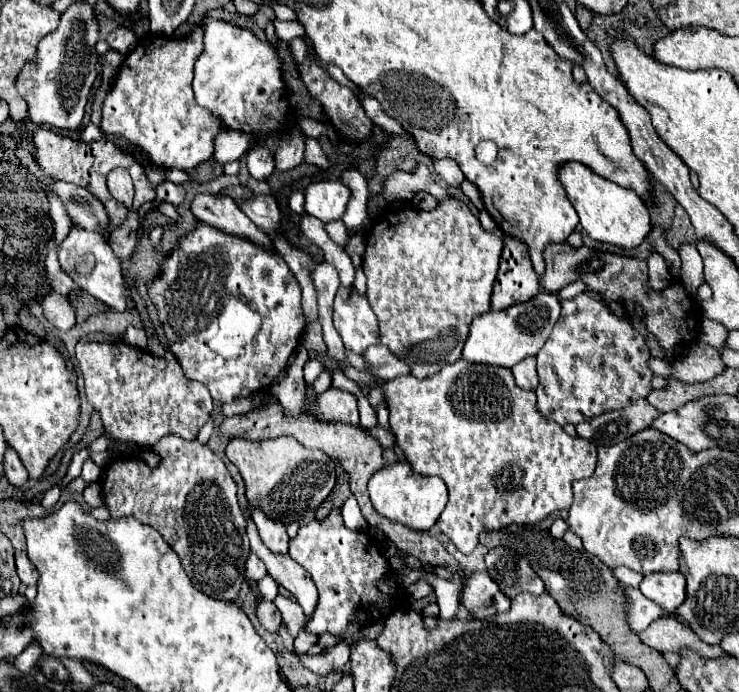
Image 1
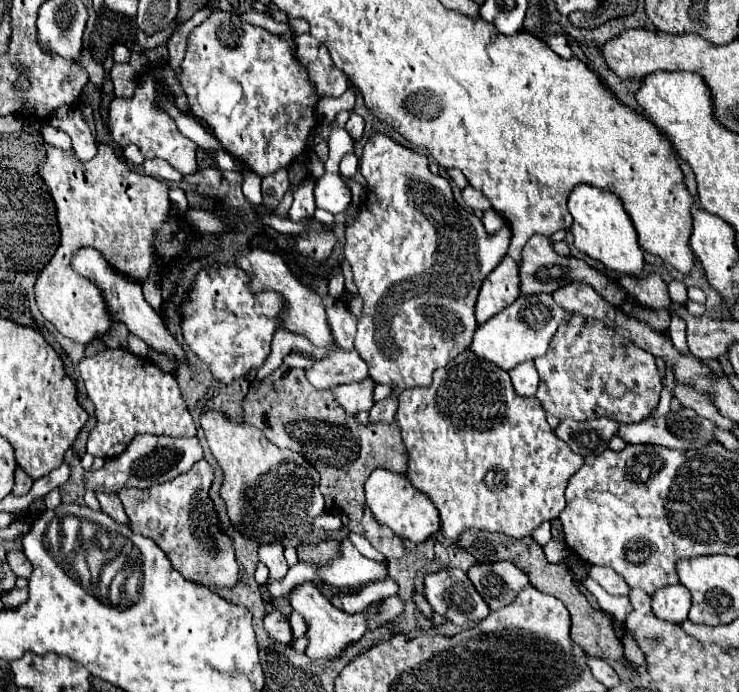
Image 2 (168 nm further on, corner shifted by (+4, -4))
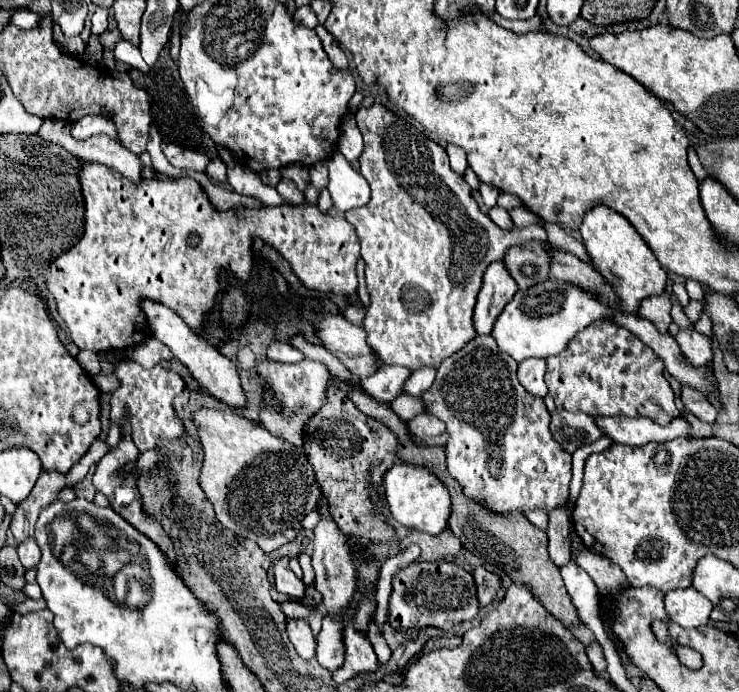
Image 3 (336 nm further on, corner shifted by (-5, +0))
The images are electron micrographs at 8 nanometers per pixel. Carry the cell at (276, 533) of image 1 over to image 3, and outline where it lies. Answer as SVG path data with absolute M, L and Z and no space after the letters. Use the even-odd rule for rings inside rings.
M281 556L273 562L273 574L275 574L275 588L281 594L287 594L291 598L301 598L303 596L305 584L289 568L289 556Z

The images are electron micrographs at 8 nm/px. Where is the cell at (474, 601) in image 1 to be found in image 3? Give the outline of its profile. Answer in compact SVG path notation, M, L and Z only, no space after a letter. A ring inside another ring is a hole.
M413 562L393 580L389 612L393 628L437 626L449 630L457 622L473 620L479 614L477 586L473 576L453 562Z

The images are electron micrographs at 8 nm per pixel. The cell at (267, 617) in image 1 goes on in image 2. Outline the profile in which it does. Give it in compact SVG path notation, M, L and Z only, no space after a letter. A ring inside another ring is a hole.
M270 610L270 612L266 614L266 618L264 618L264 628L266 628L266 632L270 634L270 638L274 638L276 642L290 644L290 642L294 640L288 618L286 618L282 612L278 612L278 610Z

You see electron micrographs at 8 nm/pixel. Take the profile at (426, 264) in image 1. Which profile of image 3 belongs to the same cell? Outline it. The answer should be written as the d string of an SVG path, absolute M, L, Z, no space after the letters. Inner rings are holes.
M373 104L369 108L359 108L355 118L365 142L359 164L361 174L371 186L371 200L357 210L345 212L345 218L359 236L361 258L365 260L365 280L371 304L363 326L369 348L381 364L397 364L409 370L439 368L445 358L459 352L477 336L473 310L487 266L501 260L513 244L525 244L527 240L547 242L547 232L541 226L501 230L493 224L471 198L471 188L465 184L463 176L449 168L445 148L397 118L385 106Z

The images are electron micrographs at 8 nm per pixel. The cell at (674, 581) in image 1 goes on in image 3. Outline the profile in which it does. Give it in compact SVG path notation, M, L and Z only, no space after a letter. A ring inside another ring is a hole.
M693 586L683 590L671 590L665 594L665 610L673 622L685 628L701 626L709 620L711 602Z

